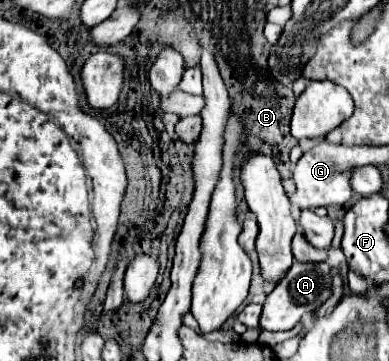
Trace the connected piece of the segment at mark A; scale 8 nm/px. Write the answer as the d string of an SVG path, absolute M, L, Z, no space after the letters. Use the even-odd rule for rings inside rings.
M294 261L294 265L284 275L284 279L280 279L274 291L266 297L260 315L260 327L266 331L288 331L296 327L304 313L318 309L330 297L330 283L332 283L330 267L326 263L298 265L298 261Z

